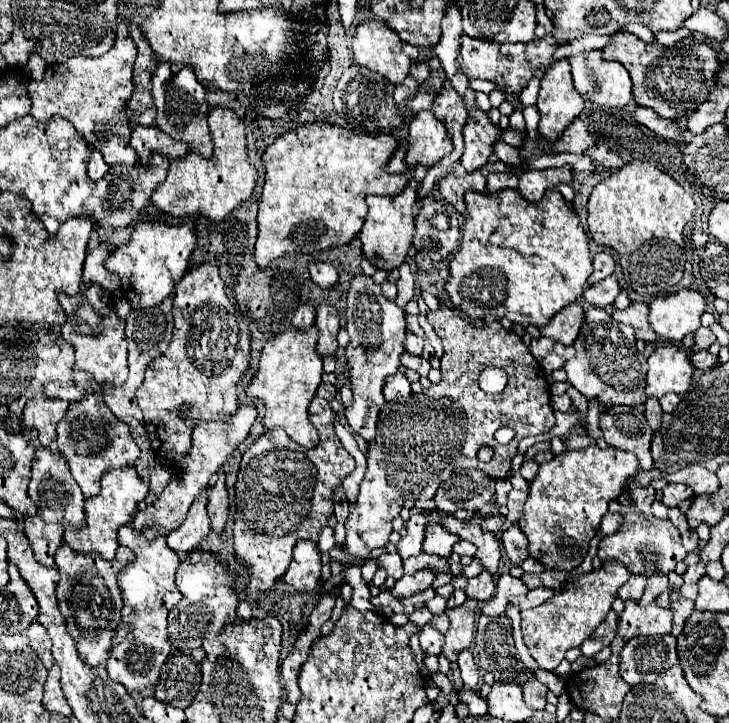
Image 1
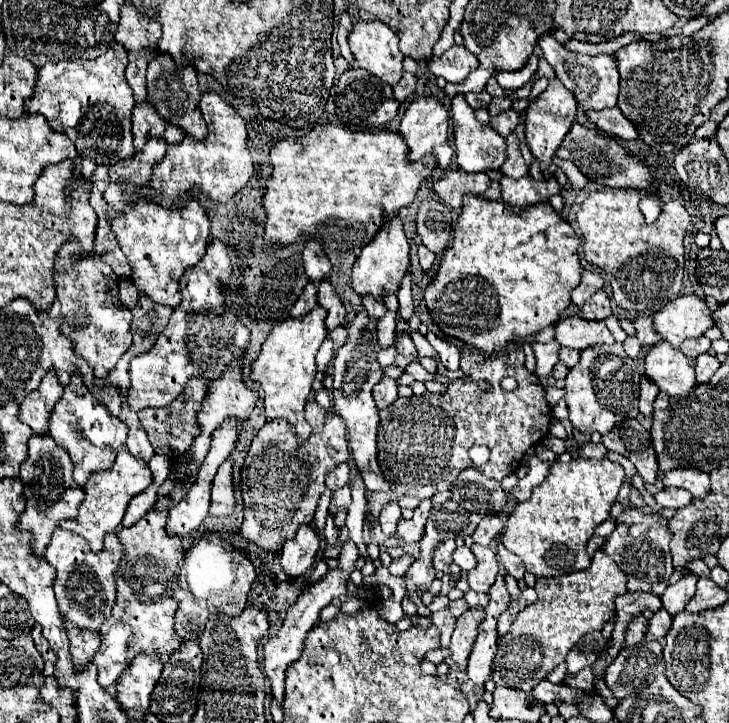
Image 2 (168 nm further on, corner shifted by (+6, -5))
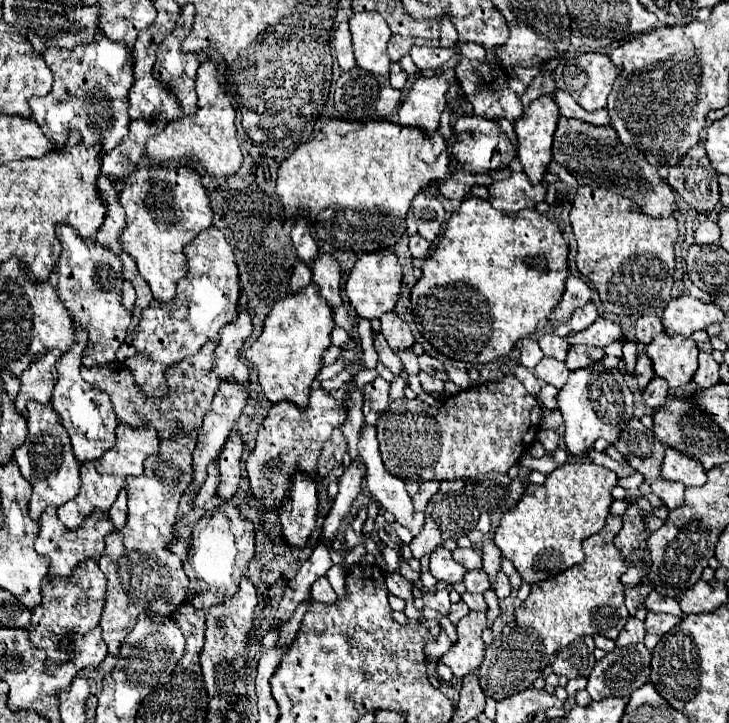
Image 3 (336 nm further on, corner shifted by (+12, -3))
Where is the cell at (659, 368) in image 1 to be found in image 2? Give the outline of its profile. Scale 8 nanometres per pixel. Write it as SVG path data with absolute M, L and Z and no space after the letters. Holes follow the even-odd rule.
M666 342L654 344L646 354L646 374L670 396L686 394L696 386L694 366L694 358L688 358Z

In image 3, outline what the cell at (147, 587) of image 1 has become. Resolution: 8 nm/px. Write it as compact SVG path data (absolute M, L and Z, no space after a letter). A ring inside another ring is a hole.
M176 430L176 436L172 440L162 440L160 450L144 462L144 474L128 478L126 490L128 490L128 520L122 530L114 530L112 538L108 538L108 550L104 550L98 566L104 572L108 586L106 586L106 598L104 598L104 612L100 620L102 638L108 646L108 656L104 662L96 668L100 676L108 676L114 670L114 664L120 654L120 644L124 642L126 634L134 628L138 622L138 616L144 614L148 620L162 624L164 620L170 620L172 612L178 608L180 602L186 598L188 578L182 570L182 560L170 552L168 544L174 540L174 522L178 512L178 502L184 496L188 482L192 482L192 452L196 448L196 434L180 434Z

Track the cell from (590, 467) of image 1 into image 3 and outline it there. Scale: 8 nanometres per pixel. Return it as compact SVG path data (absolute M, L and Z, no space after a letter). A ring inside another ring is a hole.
M566 462L550 472L544 484L526 486L518 504L502 516L494 542L528 584L554 578L562 570L584 562L582 540L604 528L612 504L610 490L616 484L618 476L604 466Z

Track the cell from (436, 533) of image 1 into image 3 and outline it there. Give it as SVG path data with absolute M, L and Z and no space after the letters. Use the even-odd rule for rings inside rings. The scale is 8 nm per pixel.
M438 546L432 554L430 554L430 572L436 580L442 580L442 582L462 582L464 574L466 574L466 568L456 564L452 560L452 554L444 548L444 546Z

